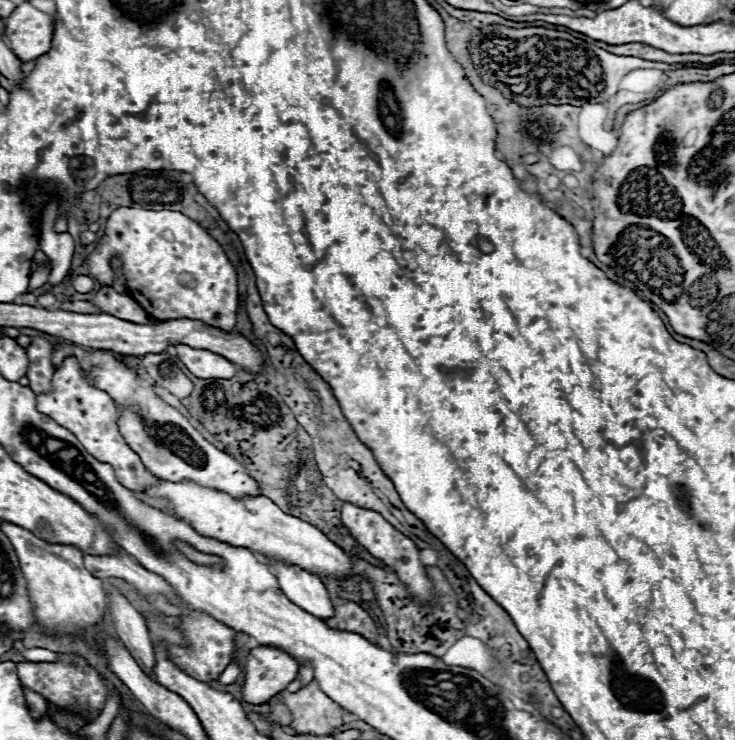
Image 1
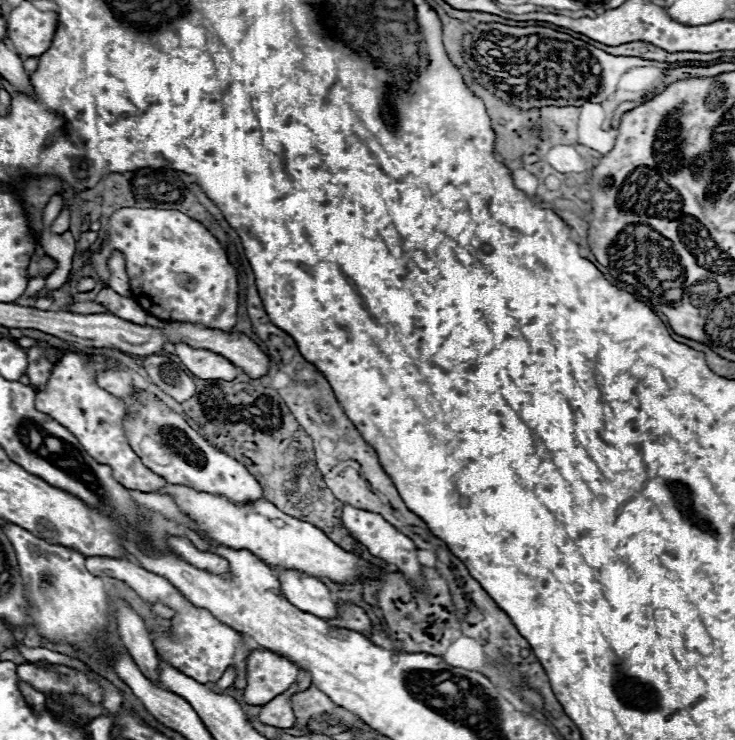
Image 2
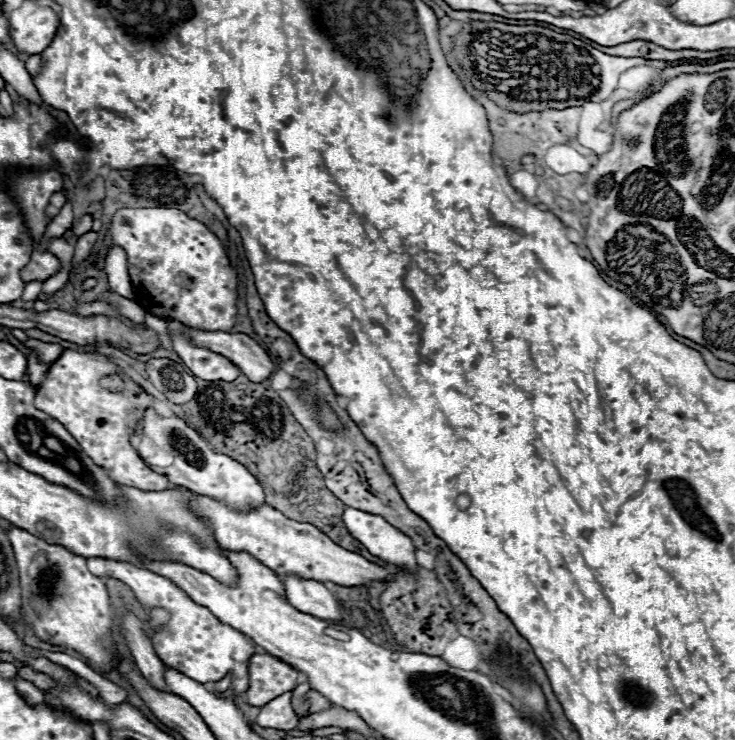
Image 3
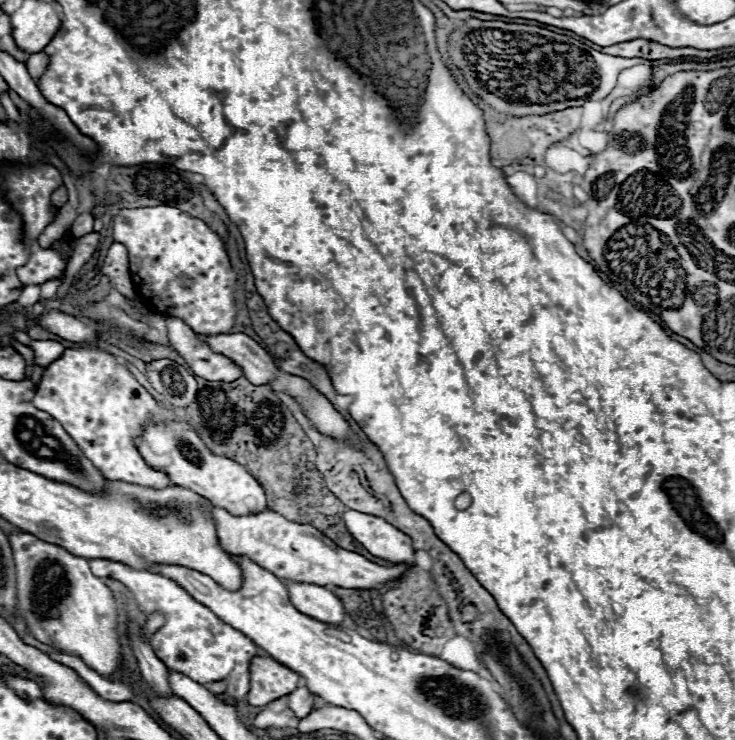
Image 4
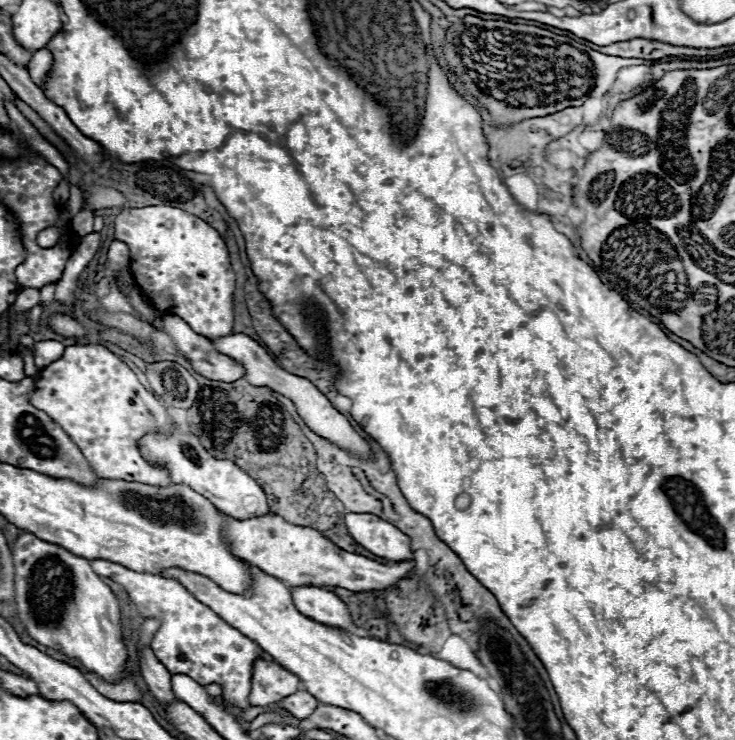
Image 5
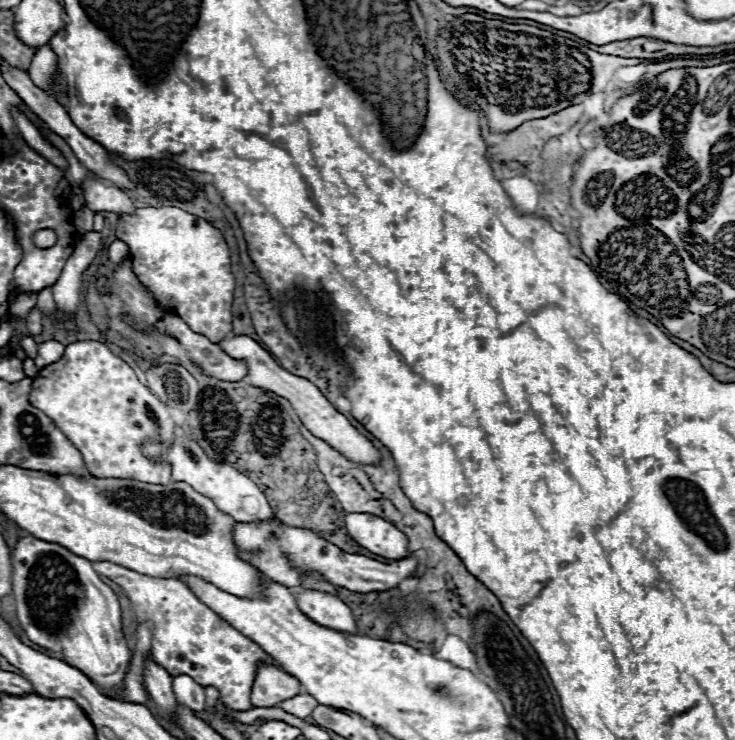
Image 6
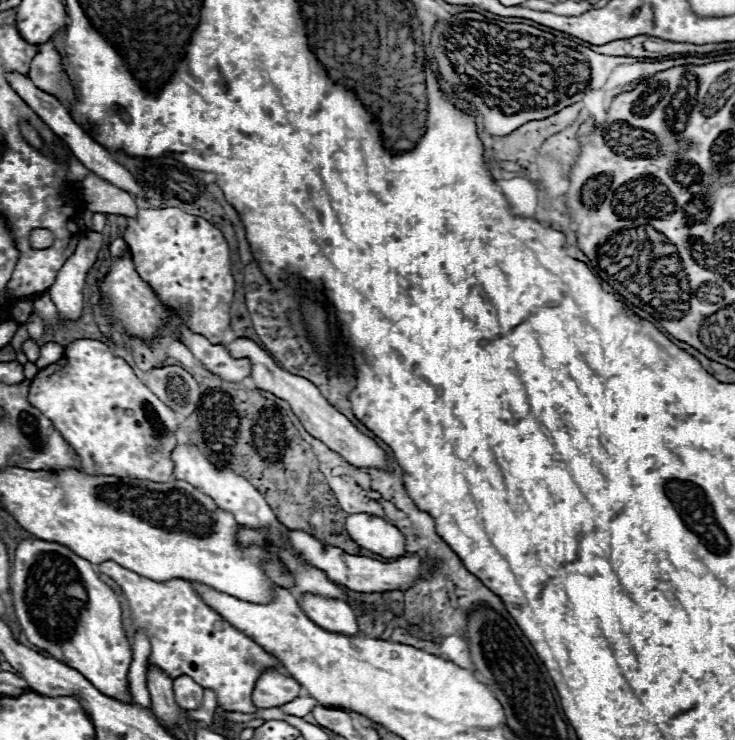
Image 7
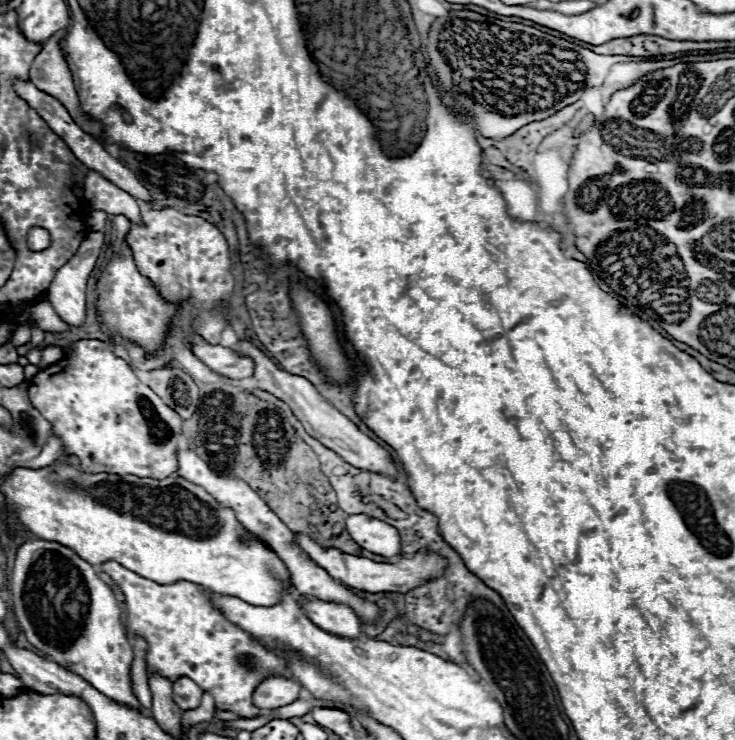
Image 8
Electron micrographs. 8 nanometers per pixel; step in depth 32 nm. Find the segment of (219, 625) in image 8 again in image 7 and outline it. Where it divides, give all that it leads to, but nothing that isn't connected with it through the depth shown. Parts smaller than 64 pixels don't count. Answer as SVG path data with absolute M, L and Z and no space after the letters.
M110 560L96 568L98 572L108 574L122 588L130 604L134 630L146 630L152 644L152 652L148 656L150 666L160 668L172 680L178 676L190 676L202 688L214 690L216 702L222 710L242 714L258 710L250 700L258 676L262 676L268 668L284 672L284 666L276 656L266 652L250 636L212 610L188 580L156 582Z

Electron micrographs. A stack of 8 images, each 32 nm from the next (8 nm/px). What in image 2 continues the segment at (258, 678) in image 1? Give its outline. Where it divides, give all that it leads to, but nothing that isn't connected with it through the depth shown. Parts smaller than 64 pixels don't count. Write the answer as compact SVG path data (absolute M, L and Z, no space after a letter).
M254 650L248 656L248 686L244 690L244 700L252 706L264 706L278 694L286 692L298 678L298 668L270 652L270 650Z

